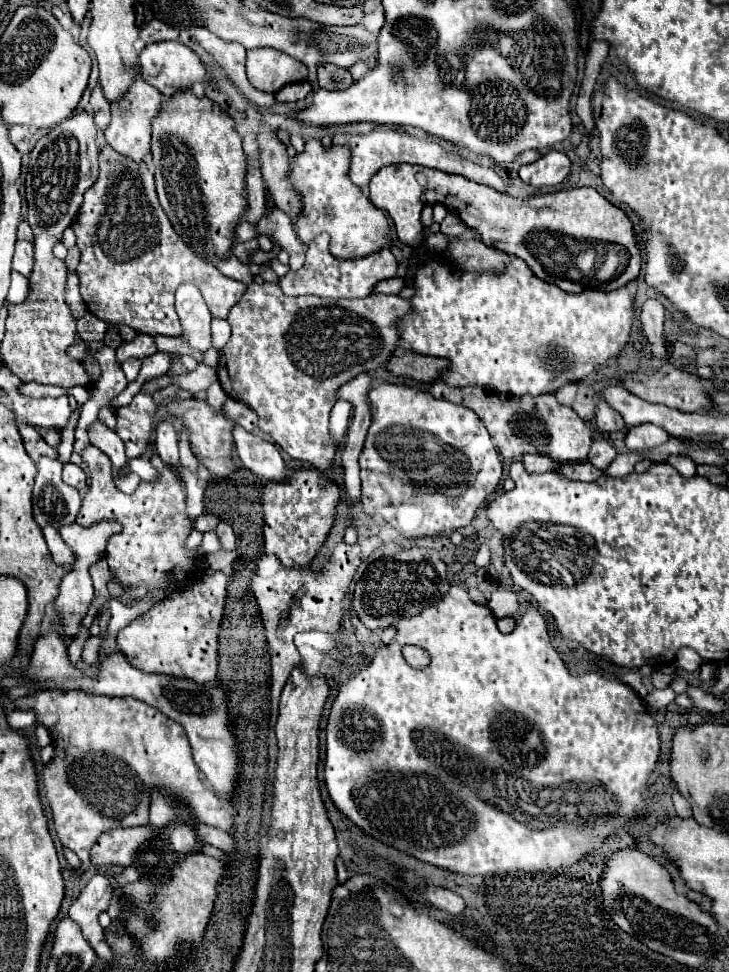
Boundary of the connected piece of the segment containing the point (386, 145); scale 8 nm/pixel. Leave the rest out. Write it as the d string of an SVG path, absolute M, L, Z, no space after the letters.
M373 127L371 131L367 133L361 133L361 135L351 135L351 133L339 133L333 137L333 143L337 145L347 145L351 147L353 151L353 161L351 161L351 171L349 171L349 177L351 181L367 195L369 193L369 181L371 177L387 167L387 165L395 165L395 163L413 163L413 165L423 165L423 167L431 167L431 169L439 169L439 171L445 171L445 173L453 173L453 175L463 175L467 177L469 181L475 181L475 183L483 183L483 185L489 185L493 189L497 189L499 193L507 193L507 187L509 183L499 177L493 169L489 167L479 167L467 159L463 159L461 155L457 153L451 153L449 149L445 149L443 145L431 141L431 139L425 139L425 137L415 137L415 135L409 135L407 131L399 131L399 129L381 129L381 127Z

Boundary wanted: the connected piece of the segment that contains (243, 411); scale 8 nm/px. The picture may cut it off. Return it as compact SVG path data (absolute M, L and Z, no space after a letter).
M227 399L223 403L223 413L229 415L229 419L235 421L235 425L243 427L245 431L257 431L257 413L255 409L251 409L249 405L245 405L243 401L237 401L237 399Z

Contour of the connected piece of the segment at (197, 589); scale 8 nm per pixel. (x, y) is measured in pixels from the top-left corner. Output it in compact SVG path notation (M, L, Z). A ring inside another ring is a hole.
M221 571L193 581L121 629L117 633L117 649L127 655L131 665L147 673L189 677L197 683L215 681L219 675L217 637L223 619L225 593L227 575Z

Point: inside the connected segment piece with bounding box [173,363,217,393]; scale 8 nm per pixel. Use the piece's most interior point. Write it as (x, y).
(199, 380)

